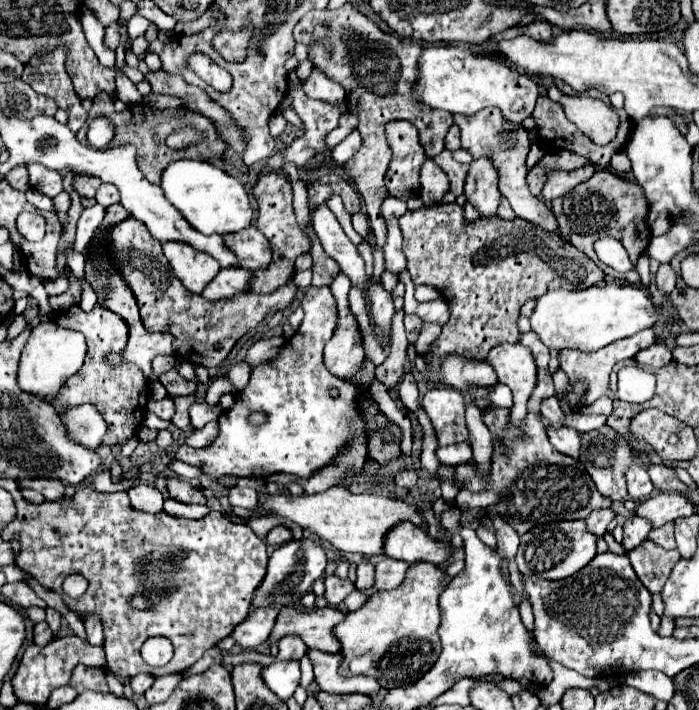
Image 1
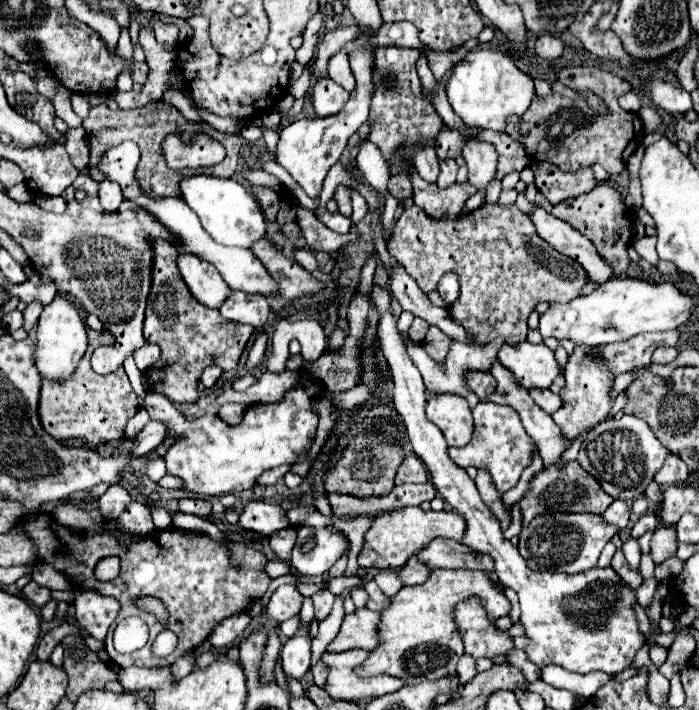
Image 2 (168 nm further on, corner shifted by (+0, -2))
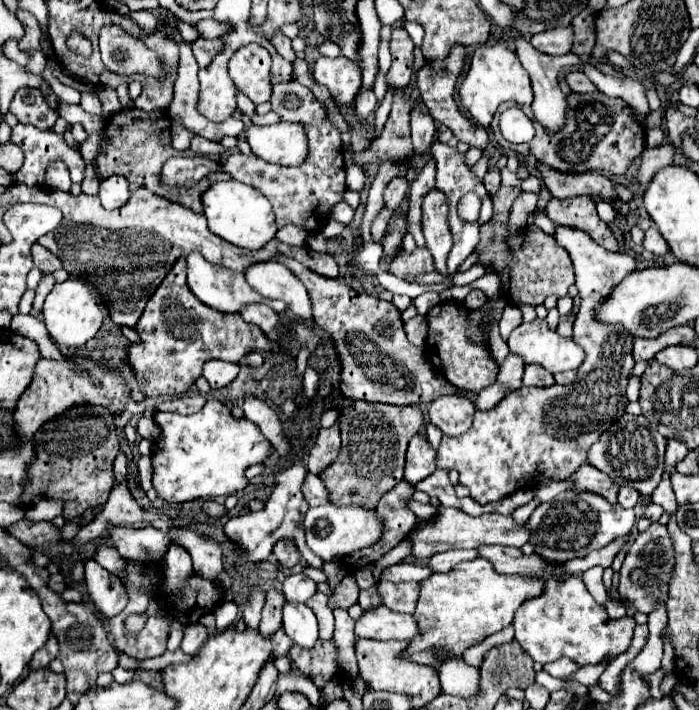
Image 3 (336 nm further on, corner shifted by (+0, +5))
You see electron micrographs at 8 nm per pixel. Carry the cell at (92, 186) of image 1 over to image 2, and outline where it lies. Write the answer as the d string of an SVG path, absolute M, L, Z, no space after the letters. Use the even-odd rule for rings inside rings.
M80 174L74 184L72 184L76 190L84 190L88 196L98 196L98 182L90 176L90 174Z

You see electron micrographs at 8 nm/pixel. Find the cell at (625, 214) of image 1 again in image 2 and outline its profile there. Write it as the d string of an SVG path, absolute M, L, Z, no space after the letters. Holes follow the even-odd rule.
M600 182L594 190L588 194L582 194L578 198L568 198L554 206L552 214L564 222L568 222L572 228L576 228L580 234L592 240L596 250L600 252L600 258L608 264L612 264L614 274L624 274L630 266L628 258L628 246L632 246L634 236L634 220L630 208L624 204L622 194L612 188L606 182Z

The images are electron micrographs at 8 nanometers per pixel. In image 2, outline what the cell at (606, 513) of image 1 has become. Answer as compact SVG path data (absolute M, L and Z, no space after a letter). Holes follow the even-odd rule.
M614 500L612 504L610 504L610 508L602 514L602 518L604 518L604 522L606 524L616 524L616 528L626 528L626 524L628 524L628 518L630 518L630 508L628 508L628 504L624 502L624 500Z

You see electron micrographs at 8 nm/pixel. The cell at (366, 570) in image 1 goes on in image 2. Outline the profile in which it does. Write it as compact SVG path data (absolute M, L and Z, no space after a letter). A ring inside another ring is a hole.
M374 580L366 582L366 584L364 584L364 590L370 594L370 600L368 600L366 606L368 606L372 612L382 612L382 610L390 604L390 598L380 592L380 588L376 586Z

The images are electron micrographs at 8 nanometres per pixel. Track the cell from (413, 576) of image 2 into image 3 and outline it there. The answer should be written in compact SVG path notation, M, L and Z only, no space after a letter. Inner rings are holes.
M476 549L470 551L448 551L448 553L438 553L434 557L430 557L428 567L436 573L448 573L450 569L454 569L454 565L458 565L460 561L472 561L480 557L480 553Z

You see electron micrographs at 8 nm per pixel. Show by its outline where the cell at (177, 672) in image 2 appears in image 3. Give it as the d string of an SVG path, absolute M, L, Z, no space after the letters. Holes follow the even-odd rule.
M202 623L188 625L180 649L182 649L184 653L188 653L188 655L196 655L198 649L200 649L200 645L206 641L206 637L208 637L208 631L206 631L206 627L204 627Z

